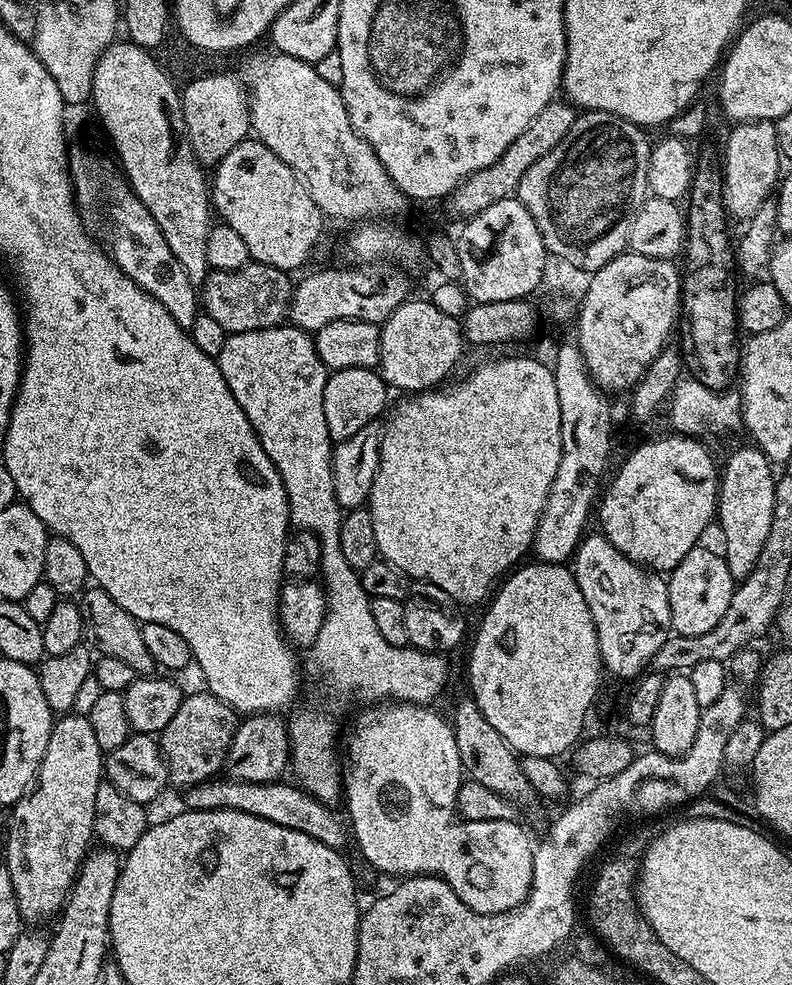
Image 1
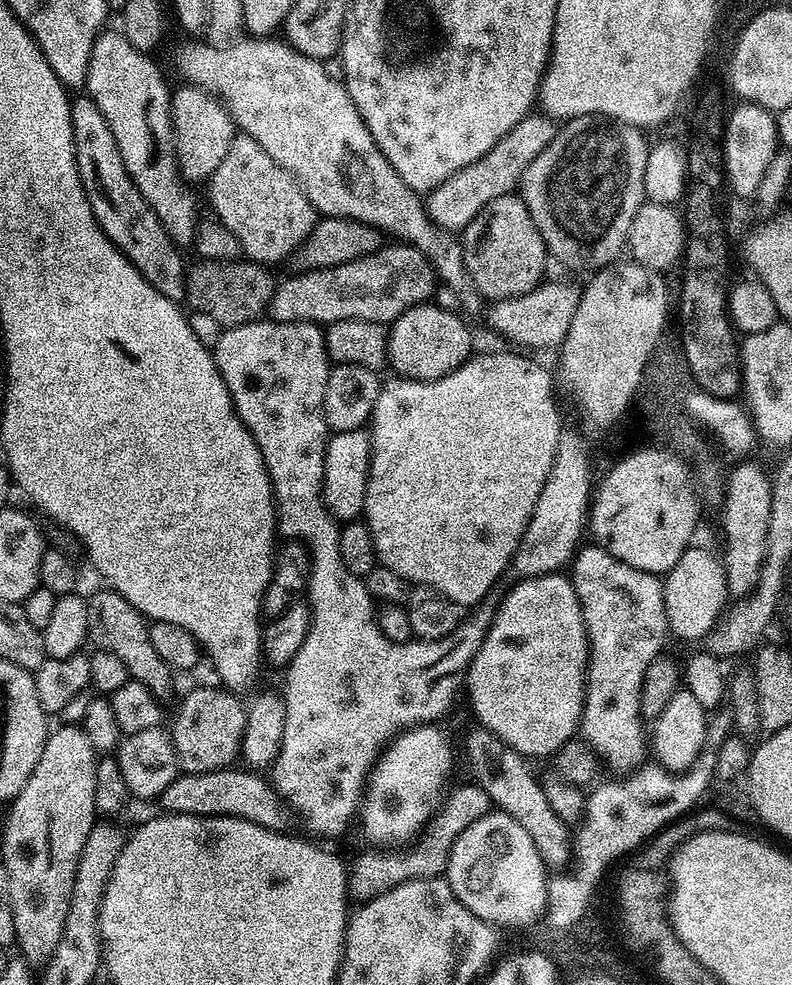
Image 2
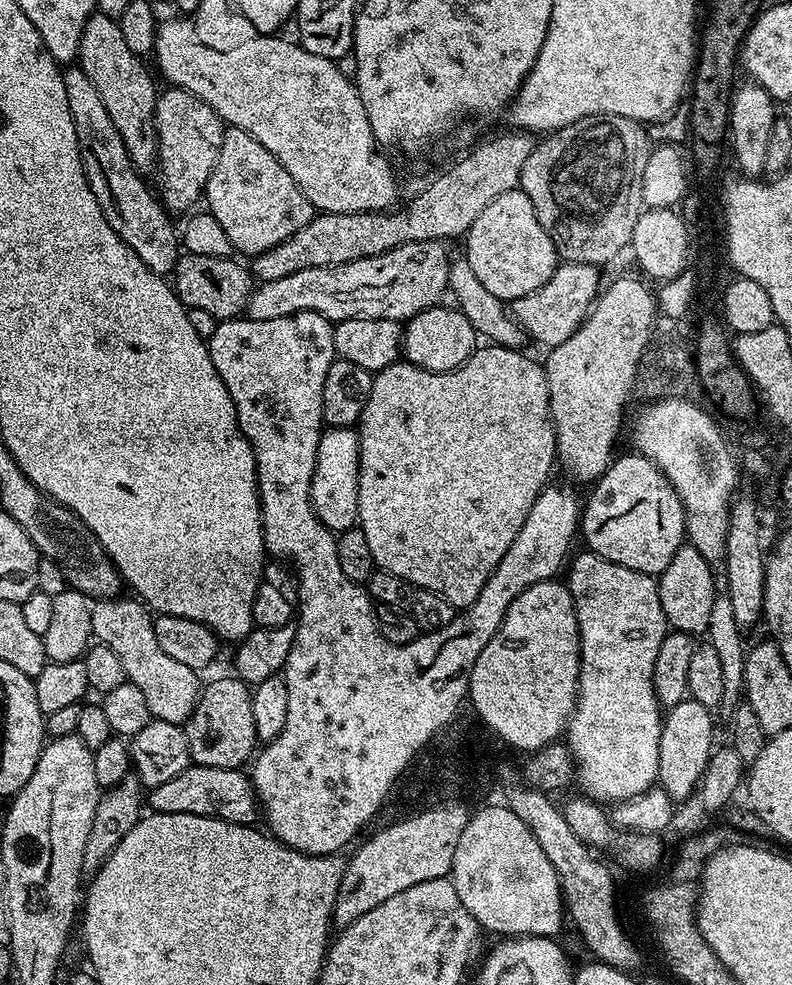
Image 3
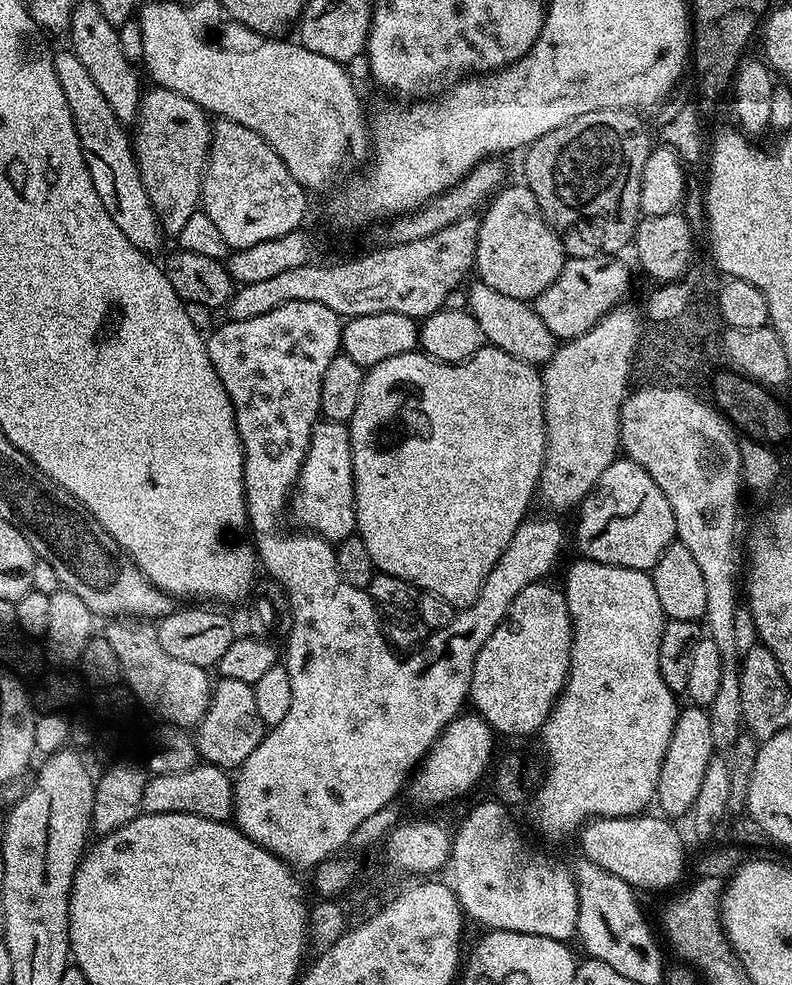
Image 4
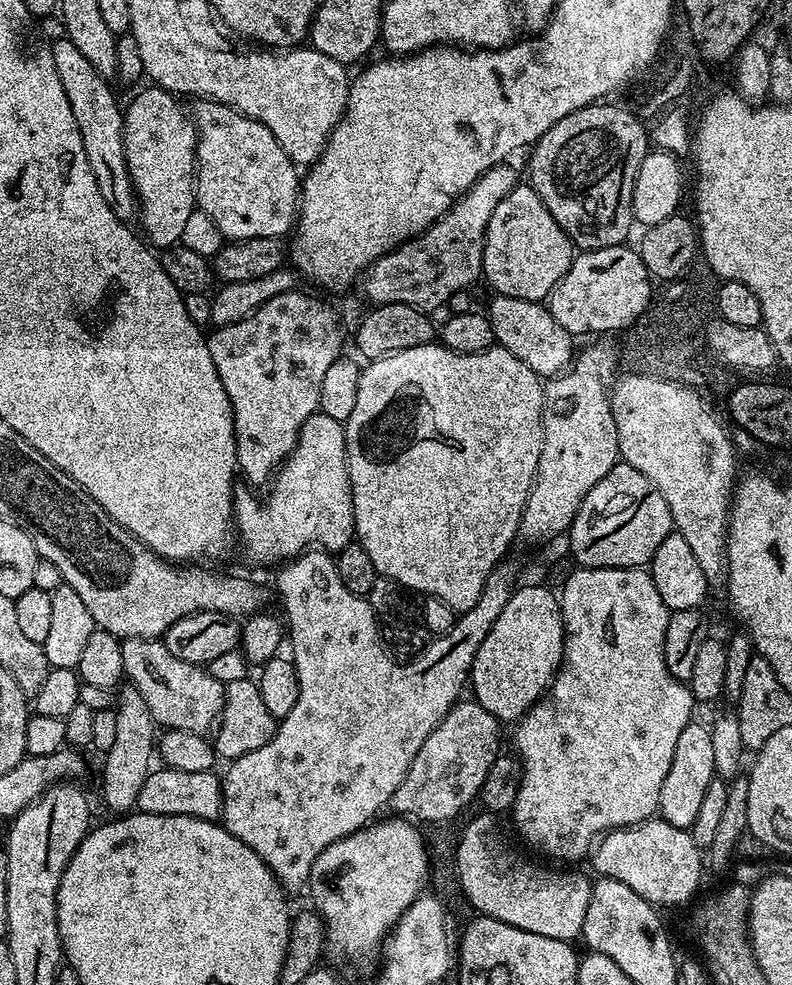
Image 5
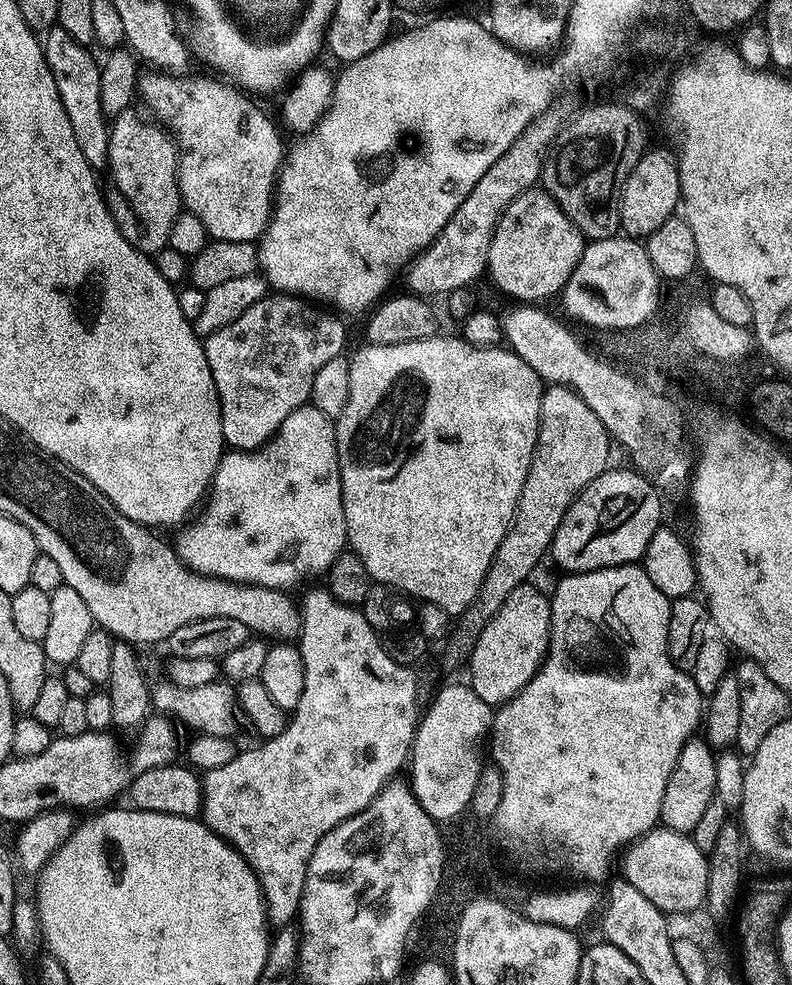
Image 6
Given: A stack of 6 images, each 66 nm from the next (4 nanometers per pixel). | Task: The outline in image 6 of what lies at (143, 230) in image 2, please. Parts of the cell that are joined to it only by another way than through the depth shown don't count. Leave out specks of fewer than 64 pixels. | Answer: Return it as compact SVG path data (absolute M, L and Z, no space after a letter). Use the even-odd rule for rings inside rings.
M59 26L48 28L42 43L44 57L50 66L50 74L54 74L54 86L58 86L58 98L62 106L66 106L70 127L74 129L74 138L78 138L78 146L86 157L86 162L90 162L90 166L94 169L107 169L110 154L110 124L102 108L100 64L97 57L95 60L85 45L74 42L74 38L70 38L70 34L66 34L66 30L62 30Z

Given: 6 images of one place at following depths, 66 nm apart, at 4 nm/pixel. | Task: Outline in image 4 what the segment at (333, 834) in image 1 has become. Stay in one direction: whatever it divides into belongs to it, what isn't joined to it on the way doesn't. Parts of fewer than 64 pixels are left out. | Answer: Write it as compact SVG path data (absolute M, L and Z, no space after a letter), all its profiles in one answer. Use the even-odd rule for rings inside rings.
M198 762L182 774L149 775L146 790L142 790L142 809L147 814L194 814L228 822L234 816L233 787L233 777L225 769Z

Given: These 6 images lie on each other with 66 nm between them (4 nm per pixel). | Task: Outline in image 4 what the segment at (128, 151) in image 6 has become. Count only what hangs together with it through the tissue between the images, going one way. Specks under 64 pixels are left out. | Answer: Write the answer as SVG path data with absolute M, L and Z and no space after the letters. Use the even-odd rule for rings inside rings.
M152 86L141 95L140 108L134 121L134 151L136 165L142 178L142 186L146 186L146 194L150 198L150 206L154 206L154 214L160 223L160 231L165 237L179 237L182 226L190 219L202 204L202 185L204 182L204 165L208 162L208 148L212 144L212 124L209 113L199 108L190 98L182 98L174 90L166 90Z

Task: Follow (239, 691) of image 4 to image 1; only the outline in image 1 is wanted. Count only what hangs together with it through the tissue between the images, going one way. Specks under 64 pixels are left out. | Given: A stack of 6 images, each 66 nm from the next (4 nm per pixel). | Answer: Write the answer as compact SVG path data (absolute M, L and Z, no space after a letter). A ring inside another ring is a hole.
M189 691L182 706L178 706L174 718L158 734L160 750L168 763L168 778L173 785L180 784L181 789L200 784L203 780L213 779L216 771L224 768L224 759L228 757L230 742L236 733L238 713L226 702L222 702L213 692Z

